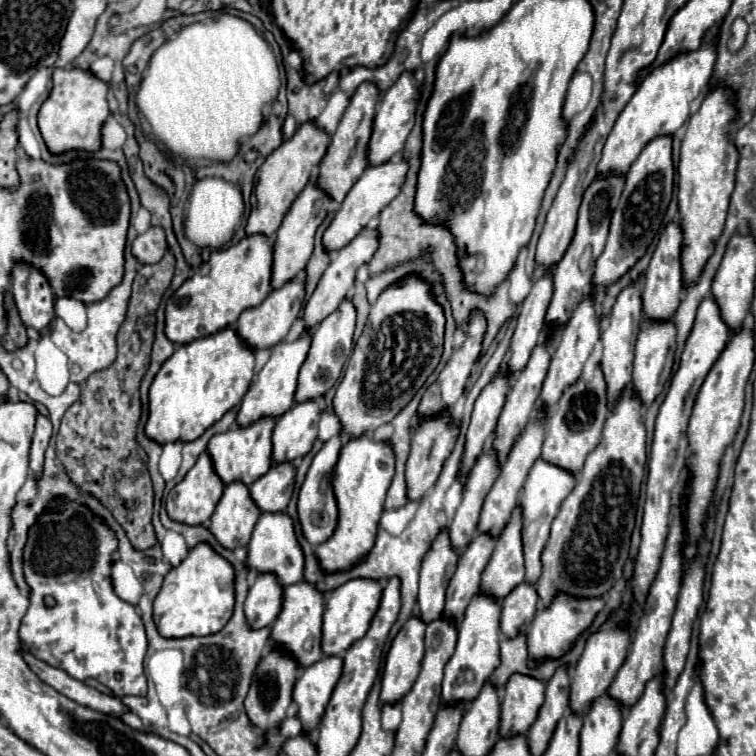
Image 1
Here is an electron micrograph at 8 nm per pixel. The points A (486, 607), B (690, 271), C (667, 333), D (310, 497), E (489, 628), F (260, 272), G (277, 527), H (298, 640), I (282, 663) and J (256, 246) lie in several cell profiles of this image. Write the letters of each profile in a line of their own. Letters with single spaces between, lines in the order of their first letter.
A E
B
C
D
F J
G
H
I

